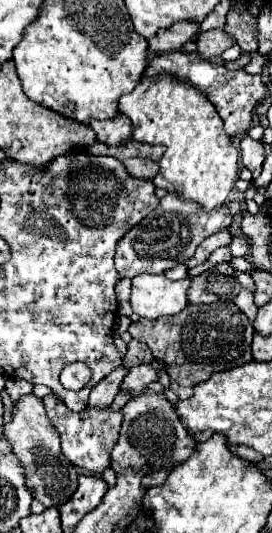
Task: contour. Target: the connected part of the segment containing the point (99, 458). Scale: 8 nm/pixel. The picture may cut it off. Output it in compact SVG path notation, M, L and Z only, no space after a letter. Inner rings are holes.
M46 397L42 399L46 407L46 415L52 421L54 429L58 431L62 439L62 453L78 467L86 469L88 473L102 473L106 467L110 467L110 451L118 441L122 413L110 411L110 409L84 409L80 413L70 411L60 399Z

